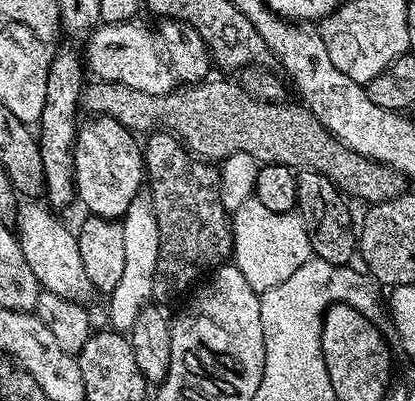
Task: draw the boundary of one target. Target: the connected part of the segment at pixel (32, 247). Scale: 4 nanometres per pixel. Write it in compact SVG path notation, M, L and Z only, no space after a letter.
M22 201L17 204L16 216L18 215L18 227L16 234L20 249L28 267L32 273L36 274L39 286L66 300L87 304L88 299L95 294L94 287L88 278L88 273L84 270L84 261L80 261L80 245L77 234L73 230L69 231L55 212L49 206L38 201Z

